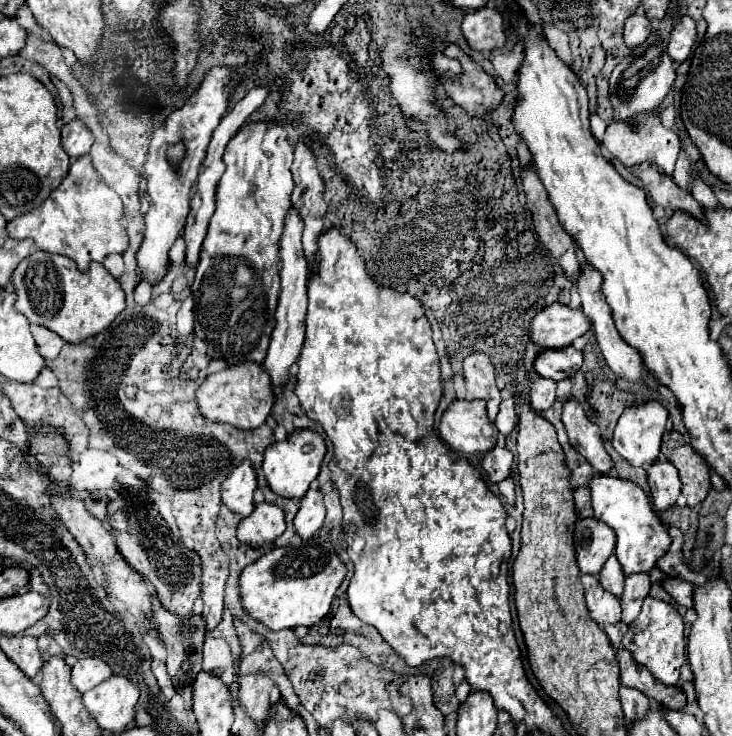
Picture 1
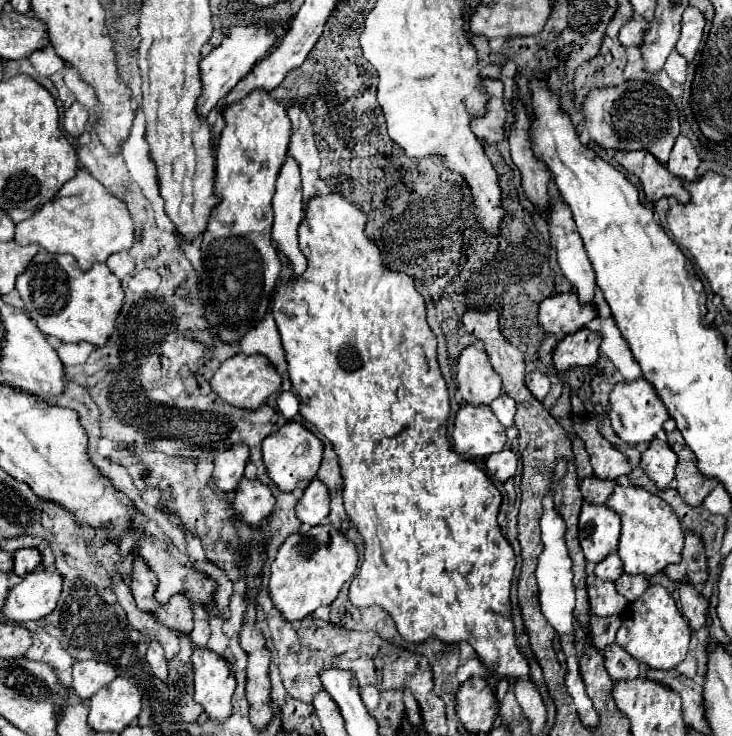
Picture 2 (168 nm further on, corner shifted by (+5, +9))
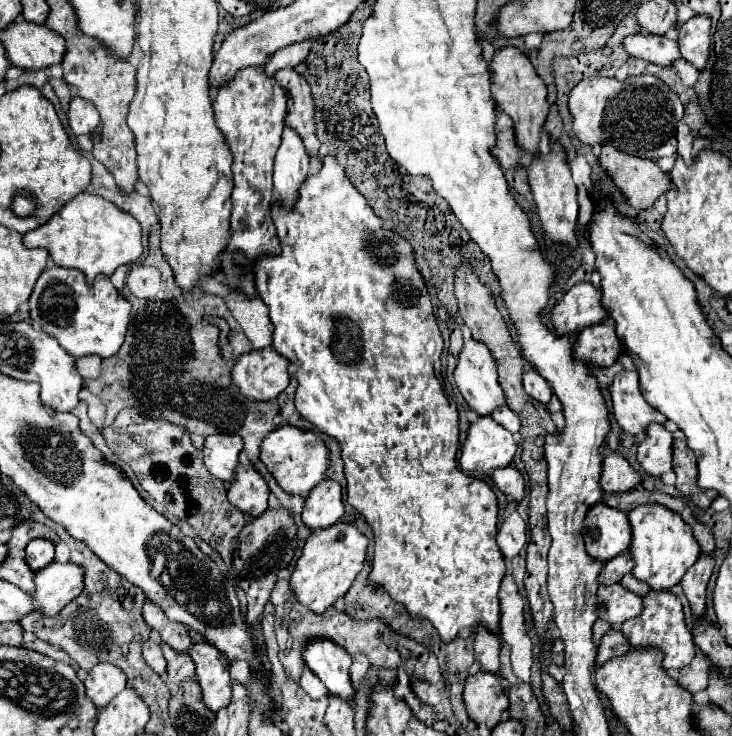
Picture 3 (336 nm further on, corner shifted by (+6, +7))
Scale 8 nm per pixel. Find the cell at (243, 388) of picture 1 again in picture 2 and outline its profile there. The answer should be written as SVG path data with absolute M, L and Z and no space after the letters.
M236 354L230 356L214 374L212 378L212 390L226 402L232 402L234 406L244 406L250 410L260 408L268 396L282 390L282 376L276 372L276 366L266 356L248 356L248 354Z

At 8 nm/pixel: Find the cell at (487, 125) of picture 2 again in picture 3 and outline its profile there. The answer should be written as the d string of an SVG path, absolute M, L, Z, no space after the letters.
M497 108L497 144L491 148L491 156L501 164L501 168L515 168L521 162L521 152L515 144L513 122L507 114Z

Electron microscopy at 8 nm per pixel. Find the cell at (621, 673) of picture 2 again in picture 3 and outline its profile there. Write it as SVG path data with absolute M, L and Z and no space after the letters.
M615 628L613 632L609 632L601 638L601 644L597 650L597 662L607 662L611 658L625 656L627 652L631 652L631 646L629 646L627 638Z

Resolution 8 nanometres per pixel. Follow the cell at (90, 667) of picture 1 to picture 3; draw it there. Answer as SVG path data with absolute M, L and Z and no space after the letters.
M103 662L103 664L95 664L95 668L91 668L91 672L87 674L83 684L87 690L87 698L97 708L103 708L127 686L127 678L123 676L123 672L119 668Z

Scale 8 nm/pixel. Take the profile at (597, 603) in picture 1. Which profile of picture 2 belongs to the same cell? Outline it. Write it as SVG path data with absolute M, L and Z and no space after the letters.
M588 574L586 578L588 588L588 600L590 600L590 612L596 616L614 616L624 610L628 600L616 592L614 582L602 582L594 574Z

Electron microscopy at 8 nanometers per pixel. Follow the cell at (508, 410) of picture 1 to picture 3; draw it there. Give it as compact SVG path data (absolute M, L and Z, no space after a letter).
M499 406L491 416L493 416L501 426L505 426L509 432L517 432L517 430L519 430L519 416L517 416L509 406Z

